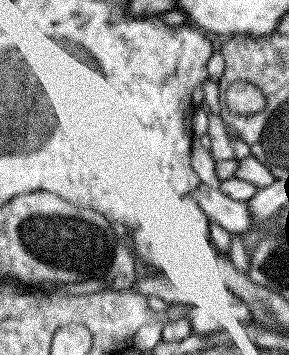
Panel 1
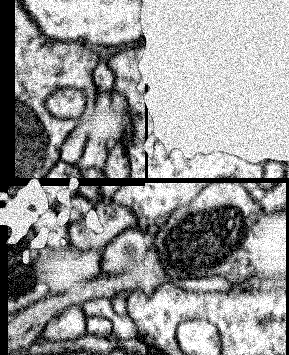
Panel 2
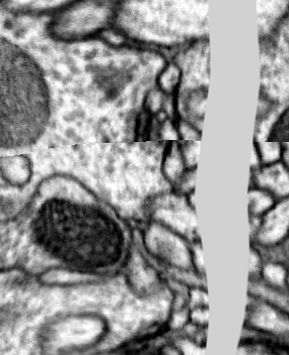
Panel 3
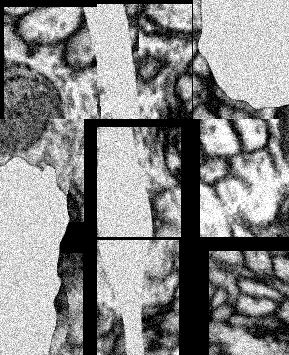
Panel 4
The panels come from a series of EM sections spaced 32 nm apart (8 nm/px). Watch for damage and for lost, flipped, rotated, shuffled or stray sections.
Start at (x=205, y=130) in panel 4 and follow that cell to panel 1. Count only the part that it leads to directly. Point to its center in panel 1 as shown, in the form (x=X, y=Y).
(x=224, y=147)

